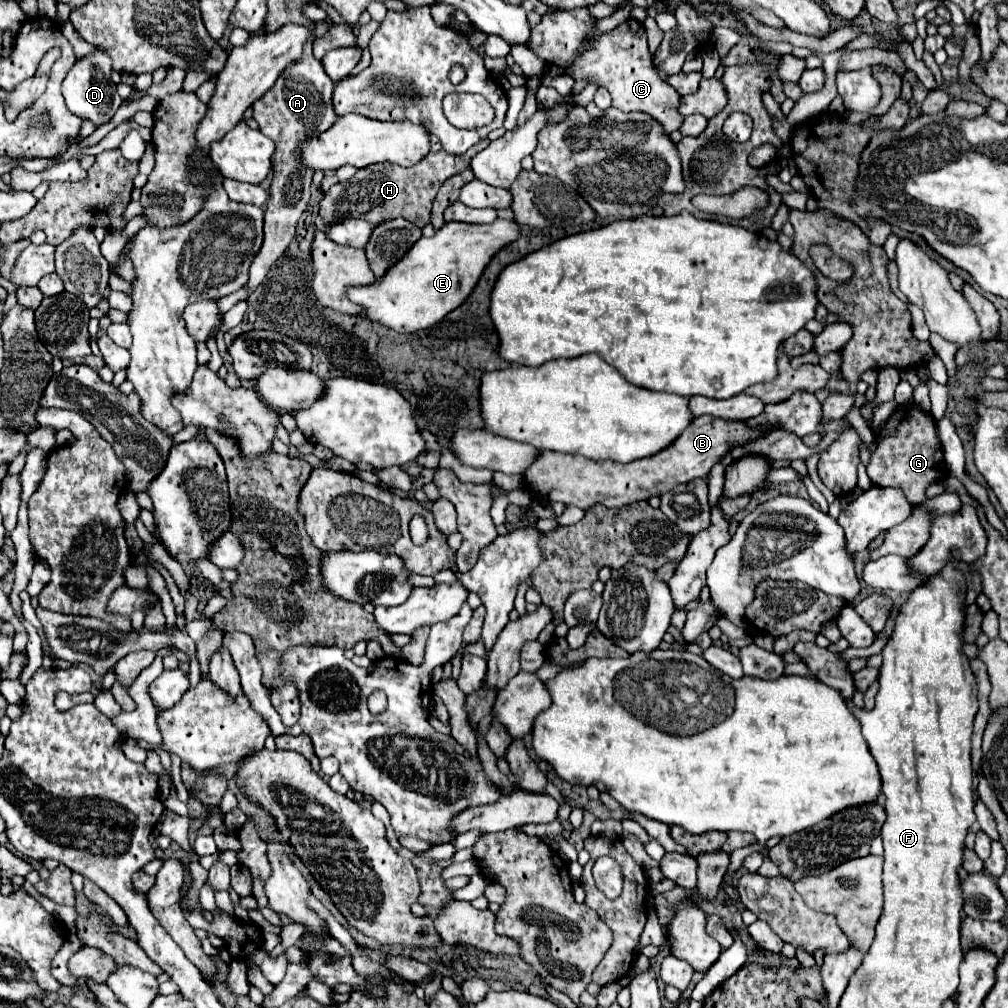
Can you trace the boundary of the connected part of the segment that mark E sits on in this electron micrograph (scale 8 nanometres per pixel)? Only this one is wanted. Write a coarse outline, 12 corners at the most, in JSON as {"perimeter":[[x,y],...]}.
{"perimeter":[[448,222],[348,286],[400,334],[460,306],[518,224]]}

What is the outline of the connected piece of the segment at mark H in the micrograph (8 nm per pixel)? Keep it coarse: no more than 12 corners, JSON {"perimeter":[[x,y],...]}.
{"perimeter":[[430,152],[410,168],[360,168],[320,200],[326,222],[374,226],[404,216],[430,222],[444,180],[466,170],[464,154]]}

